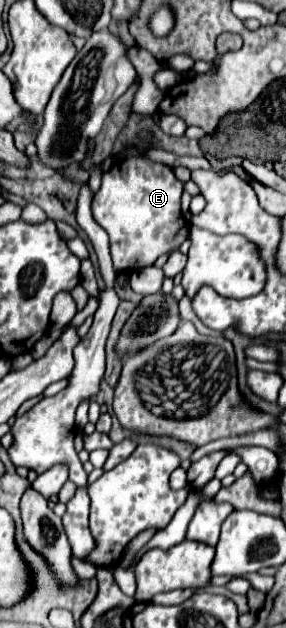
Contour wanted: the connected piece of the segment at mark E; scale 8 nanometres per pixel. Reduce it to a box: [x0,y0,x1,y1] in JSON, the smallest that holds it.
[93,158,189,272]

